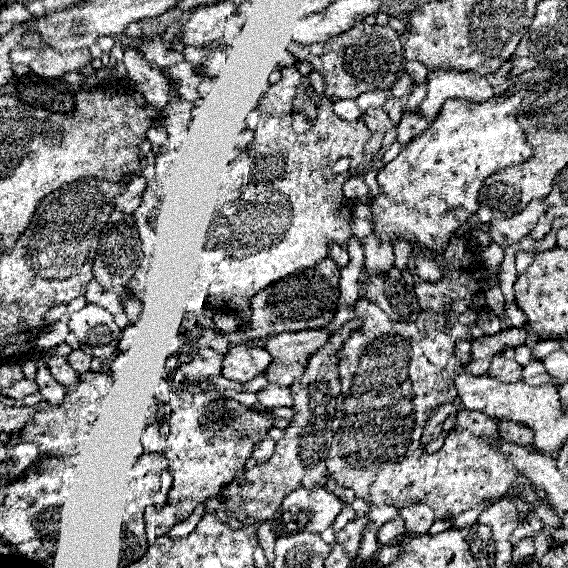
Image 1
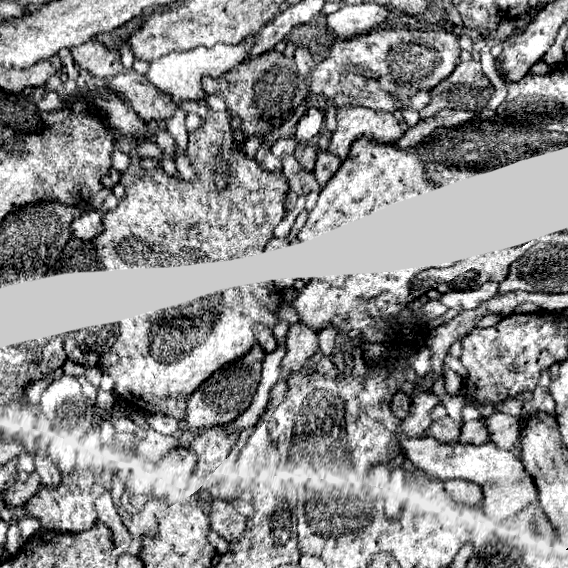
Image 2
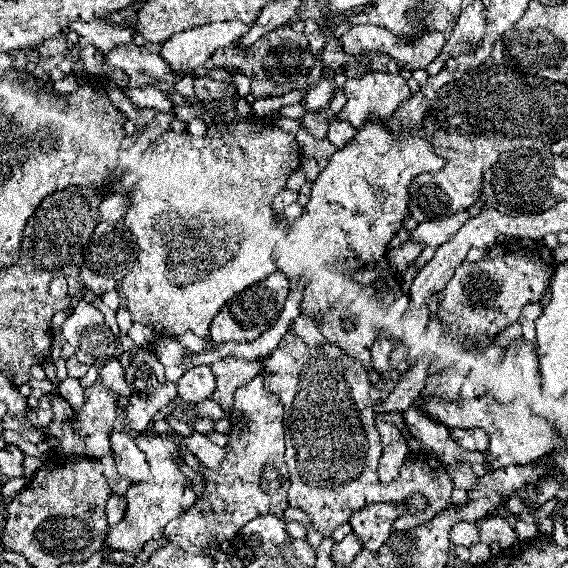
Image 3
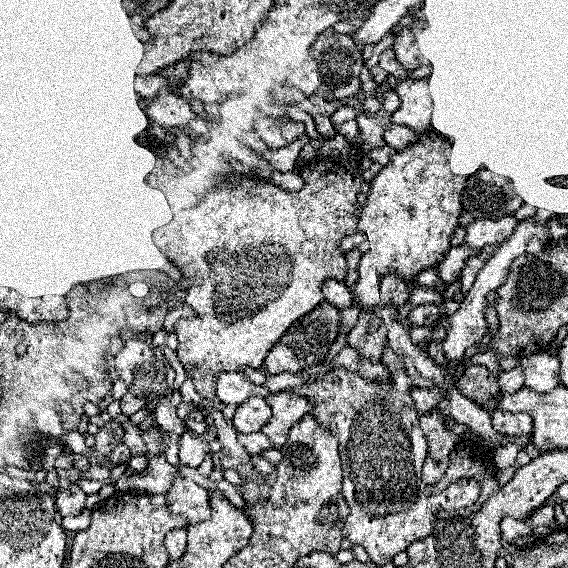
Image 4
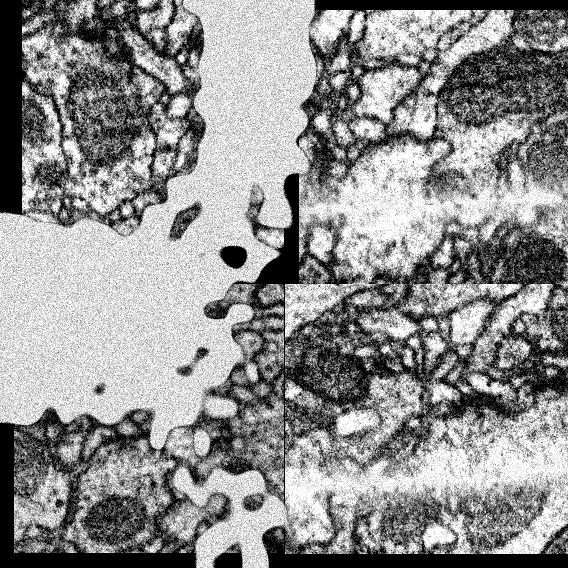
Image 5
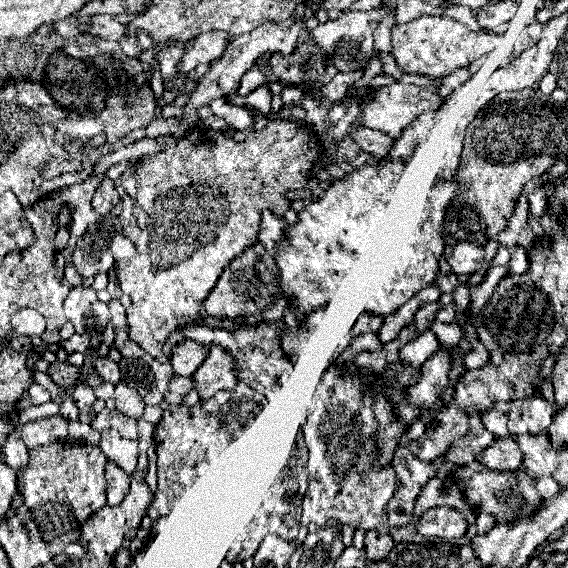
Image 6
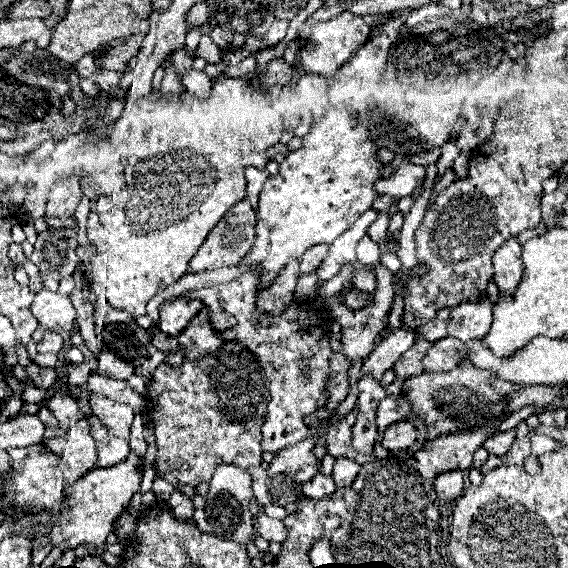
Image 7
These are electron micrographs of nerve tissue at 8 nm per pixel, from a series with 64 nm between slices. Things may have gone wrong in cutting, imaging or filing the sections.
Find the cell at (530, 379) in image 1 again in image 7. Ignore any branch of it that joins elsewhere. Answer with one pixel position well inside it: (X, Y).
(436, 329)

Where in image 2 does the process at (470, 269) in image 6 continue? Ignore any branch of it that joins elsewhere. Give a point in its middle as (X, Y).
(463, 301)

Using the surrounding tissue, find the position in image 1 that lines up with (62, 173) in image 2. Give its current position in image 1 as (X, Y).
(102, 155)

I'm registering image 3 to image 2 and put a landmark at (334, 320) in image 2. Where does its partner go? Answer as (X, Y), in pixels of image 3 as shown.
(339, 245)

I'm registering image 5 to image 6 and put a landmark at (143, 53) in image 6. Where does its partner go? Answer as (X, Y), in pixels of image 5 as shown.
(401, 338)

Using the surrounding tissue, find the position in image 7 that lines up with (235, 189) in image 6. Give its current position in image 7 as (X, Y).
(220, 151)

